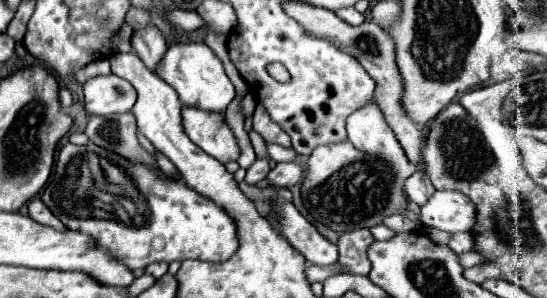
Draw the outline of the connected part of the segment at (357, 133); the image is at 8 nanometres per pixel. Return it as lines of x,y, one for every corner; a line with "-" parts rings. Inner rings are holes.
374,100
348,118
346,130
348,140
356,146
356,150
388,162
394,178
408,178
416,172
416,166
408,162
400,142
396,140
392,128
384,122
384,116

